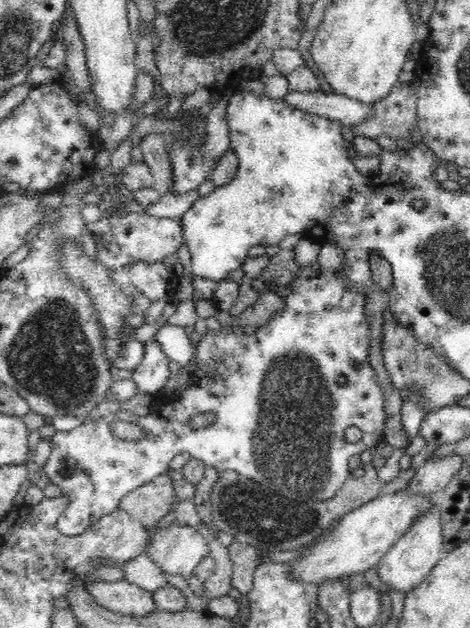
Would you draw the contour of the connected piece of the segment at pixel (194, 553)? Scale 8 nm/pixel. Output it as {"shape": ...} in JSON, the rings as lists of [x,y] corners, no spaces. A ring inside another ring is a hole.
{"shape":[[[173,524],[162,530],[153,527],[147,557],[167,575],[189,578],[201,559],[210,554],[205,537],[195,527]]]}

